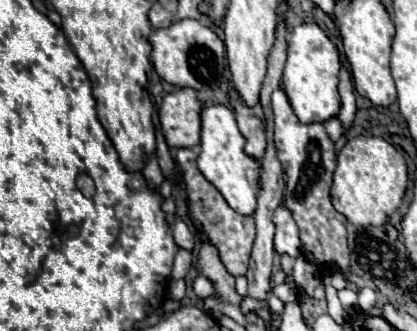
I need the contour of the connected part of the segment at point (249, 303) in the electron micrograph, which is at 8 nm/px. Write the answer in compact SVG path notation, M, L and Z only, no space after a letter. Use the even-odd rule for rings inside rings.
M245 297L241 302L241 310L244 314L248 314L252 310L267 309L271 312L267 301L258 301L250 297Z

